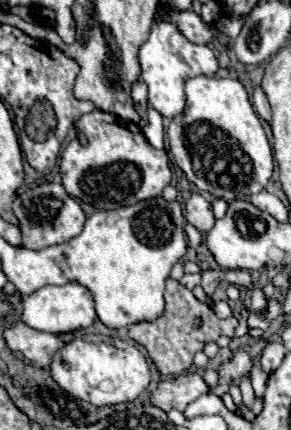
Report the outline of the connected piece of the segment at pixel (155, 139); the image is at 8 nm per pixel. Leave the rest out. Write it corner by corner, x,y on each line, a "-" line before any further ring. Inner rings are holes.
148,107
148,125
142,129
144,137
148,139
148,143
154,149
162,149
164,147
164,127
162,127
162,115
158,111
154,111
152,107

